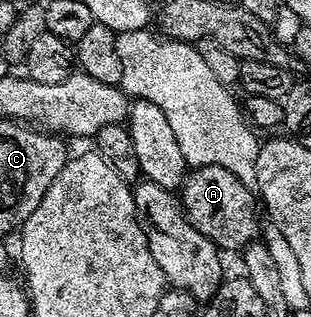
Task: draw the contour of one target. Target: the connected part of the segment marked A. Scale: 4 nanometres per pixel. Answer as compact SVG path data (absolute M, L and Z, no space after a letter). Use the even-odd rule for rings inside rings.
M199 165L192 168L181 186L181 200L189 223L193 223L193 227L197 227L197 231L201 231L201 235L209 238L220 251L241 251L260 236L261 209L252 186L241 183L241 179L225 167Z

